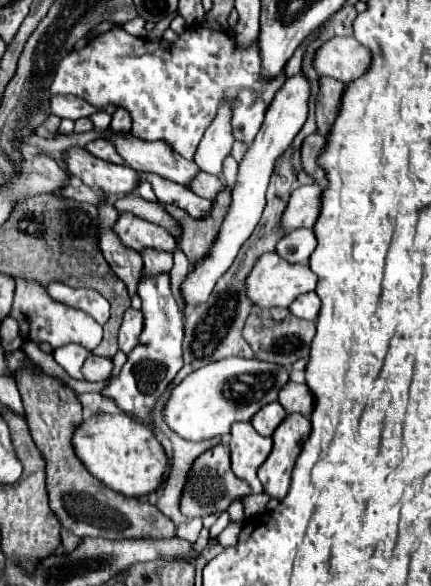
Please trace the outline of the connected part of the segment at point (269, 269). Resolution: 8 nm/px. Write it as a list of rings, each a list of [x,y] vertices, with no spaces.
[[[267,252],[255,262],[255,268],[249,272],[245,292],[247,292],[249,300],[255,306],[261,306],[261,308],[277,308],[277,306],[287,308],[299,294],[311,292],[311,290],[315,290],[315,286],[317,286],[317,276],[309,270],[307,262],[287,264],[275,252]]]

